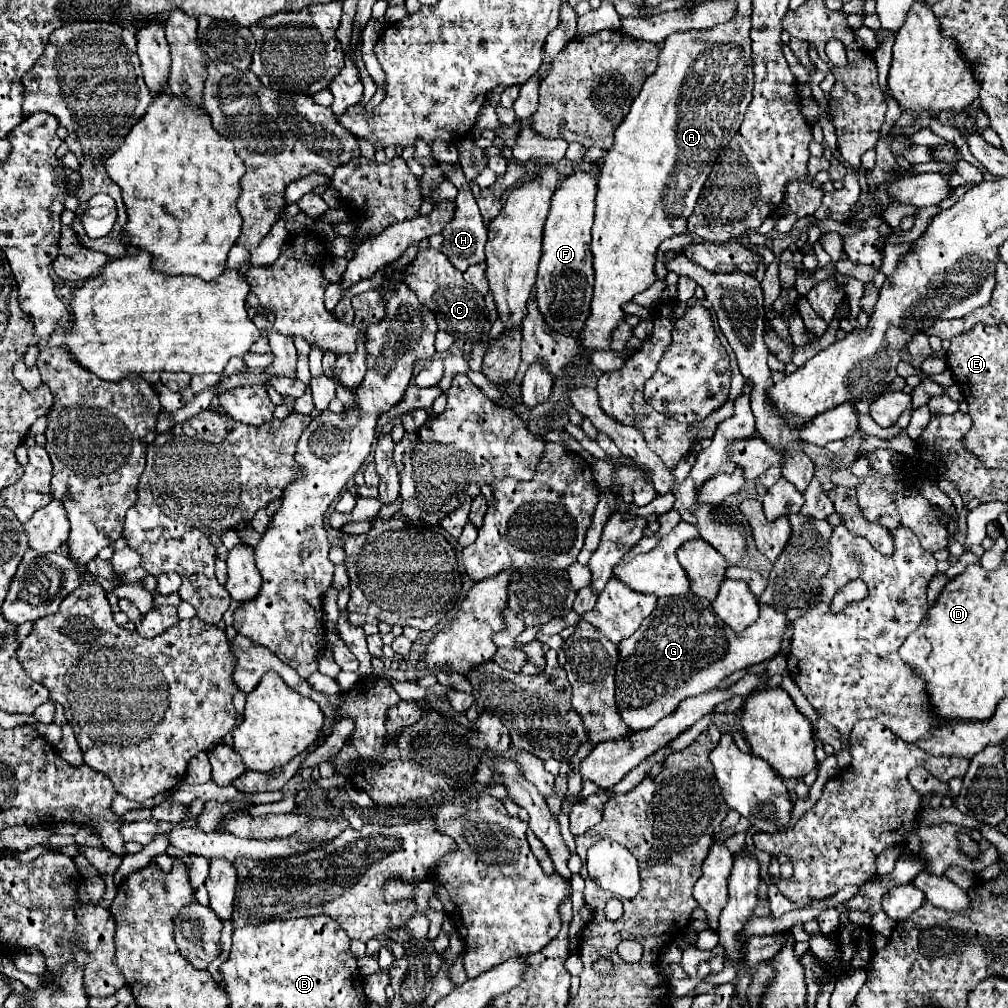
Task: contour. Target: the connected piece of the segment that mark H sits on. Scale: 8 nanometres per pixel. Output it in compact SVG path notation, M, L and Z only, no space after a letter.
M453 167L453 175L449 175L449 181L459 189L457 197L455 197L455 217L445 225L443 229L443 245L441 245L441 253L445 253L449 257L449 261L459 269L459 271L467 271L467 267L471 265L477 265L477 263L483 263L485 261L485 243L487 243L487 229L483 225L483 219L481 219L481 213L479 213L479 207L475 203L475 197L471 193L471 187L469 187L469 181L465 179L463 171L455 169Z

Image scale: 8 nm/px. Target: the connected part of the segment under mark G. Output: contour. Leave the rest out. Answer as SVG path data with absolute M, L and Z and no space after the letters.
M695 593L681 595L677 599L673 597L659 599L655 611L647 619L643 619L641 627L629 639L625 639L619 645L619 663L615 673L615 701L623 723L627 723L631 733L653 727L659 719L673 713L683 699L711 691L719 687L719 683L727 675L775 657L777 653L781 653L785 627L787 627L785 613L779 613L773 607L761 603L759 603L759 619L741 633L733 633L725 623L721 623L721 619L717 619L711 603L707 599L697 597Z

